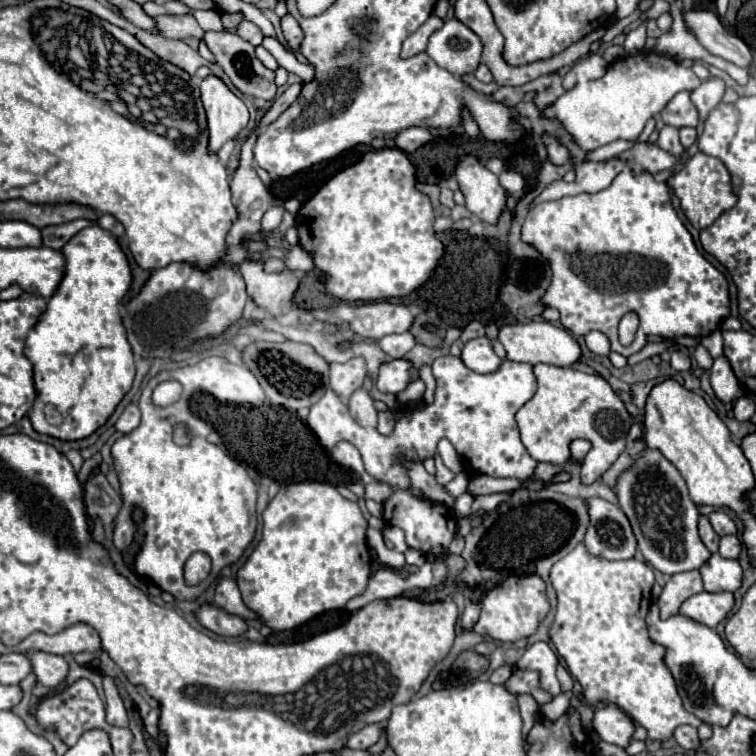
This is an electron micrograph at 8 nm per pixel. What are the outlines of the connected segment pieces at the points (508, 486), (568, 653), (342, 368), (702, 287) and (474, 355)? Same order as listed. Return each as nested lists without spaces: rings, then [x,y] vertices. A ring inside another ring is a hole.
[[[479,475],[469,481],[469,491],[475,495],[491,495],[499,491],[513,491],[519,487],[519,479],[497,479],[489,475]]]
[[[579,543],[569,555],[557,561],[551,569],[551,581],[557,591],[557,613],[555,623],[549,629],[551,641],[557,647],[559,657],[565,661],[569,673],[581,683],[583,695],[587,703],[613,703],[621,711],[625,711],[635,723],[643,725],[649,731],[649,739],[665,741],[673,735],[679,725],[695,725],[701,721],[687,713],[681,705],[681,697],[677,693],[671,671],[667,671],[663,659],[663,647],[659,643],[651,643],[647,635],[645,617],[651,605],[651,587],[655,583],[653,569],[637,559],[627,561],[605,561],[587,553],[585,545]]]
[[[361,357],[349,359],[347,363],[331,363],[331,389],[347,403],[351,391],[357,391],[363,385],[367,365]]]
[[[623,171],[599,193],[581,193],[539,203],[529,211],[521,235],[525,243],[535,245],[551,263],[553,281],[543,295],[543,303],[559,309],[563,327],[573,335],[587,335],[591,329],[597,329],[611,339],[611,349],[625,357],[643,349],[649,335],[689,335],[703,339],[717,331],[721,321],[731,313],[729,283],[725,275],[697,251],[691,233],[671,205],[667,183],[657,183],[649,173],[635,177],[631,171]],[[627,311],[635,311],[641,323],[635,341],[629,347],[623,347],[617,337],[617,325]]]
[[[487,335],[467,341],[463,347],[461,359],[469,369],[477,373],[491,373],[501,365],[501,359],[495,355],[491,339]]]

